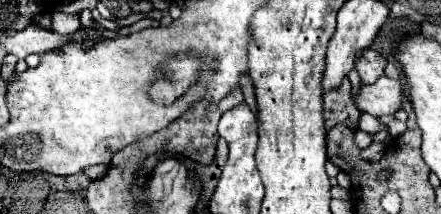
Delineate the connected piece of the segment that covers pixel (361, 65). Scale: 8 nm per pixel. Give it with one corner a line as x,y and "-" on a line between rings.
364,49
362,55
356,59
356,71
364,85
376,83
376,79
384,73
384,67
386,67
386,57
374,49

